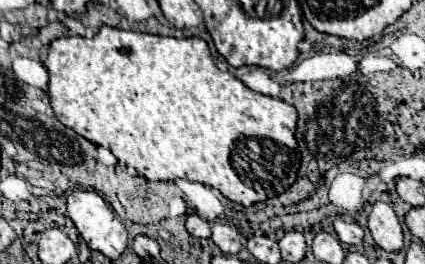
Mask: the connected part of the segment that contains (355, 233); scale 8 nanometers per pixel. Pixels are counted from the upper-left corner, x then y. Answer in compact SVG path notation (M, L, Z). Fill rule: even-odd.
M341 215L335 217L333 227L335 227L341 243L345 243L345 245L359 245L363 241L363 229L357 223L347 223Z

